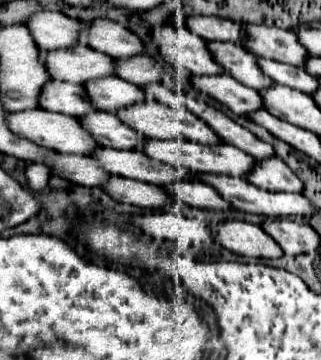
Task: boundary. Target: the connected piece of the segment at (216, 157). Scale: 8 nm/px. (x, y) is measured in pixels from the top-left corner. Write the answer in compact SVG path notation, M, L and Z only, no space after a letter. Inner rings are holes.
M144 138L138 146L138 152L146 154L148 158L154 158L158 162L176 166L176 168L190 168L196 172L212 172L212 174L232 174L244 178L248 170L256 164L256 160L250 154L244 154L242 150L236 150L234 146L228 144L216 144L216 146L204 146L198 142L188 142L184 138L178 140L154 140L154 138Z

